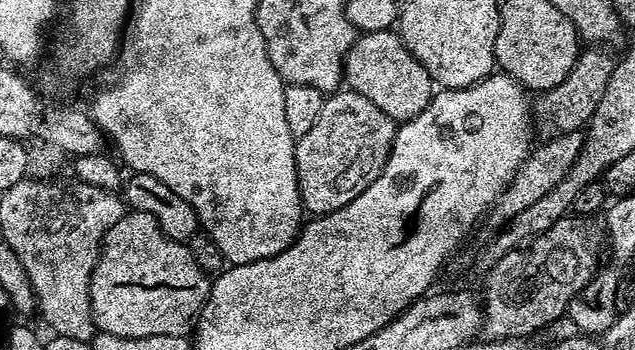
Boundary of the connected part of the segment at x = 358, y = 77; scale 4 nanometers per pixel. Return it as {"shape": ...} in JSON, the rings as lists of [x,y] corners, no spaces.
{"shape":[[[395,31],[357,35],[344,60],[344,80],[353,92],[361,92],[382,114],[403,122],[422,114],[434,95],[434,81]]]}

